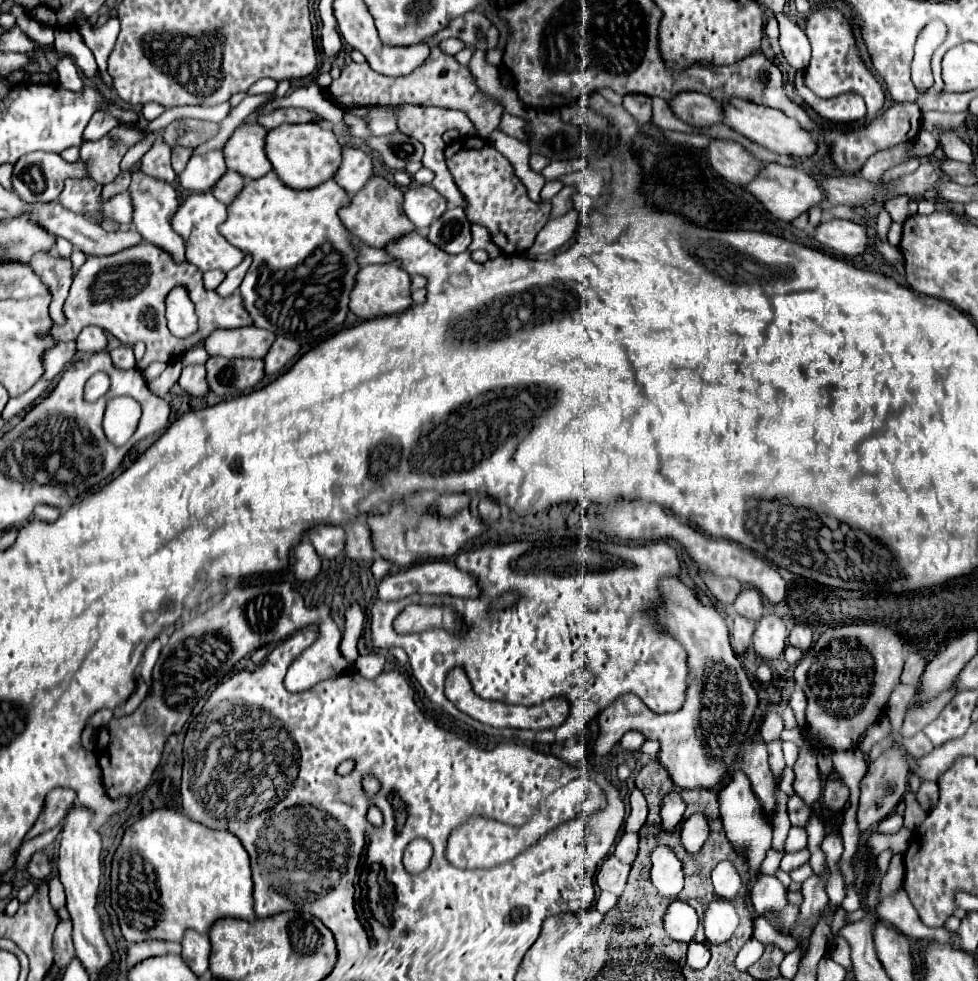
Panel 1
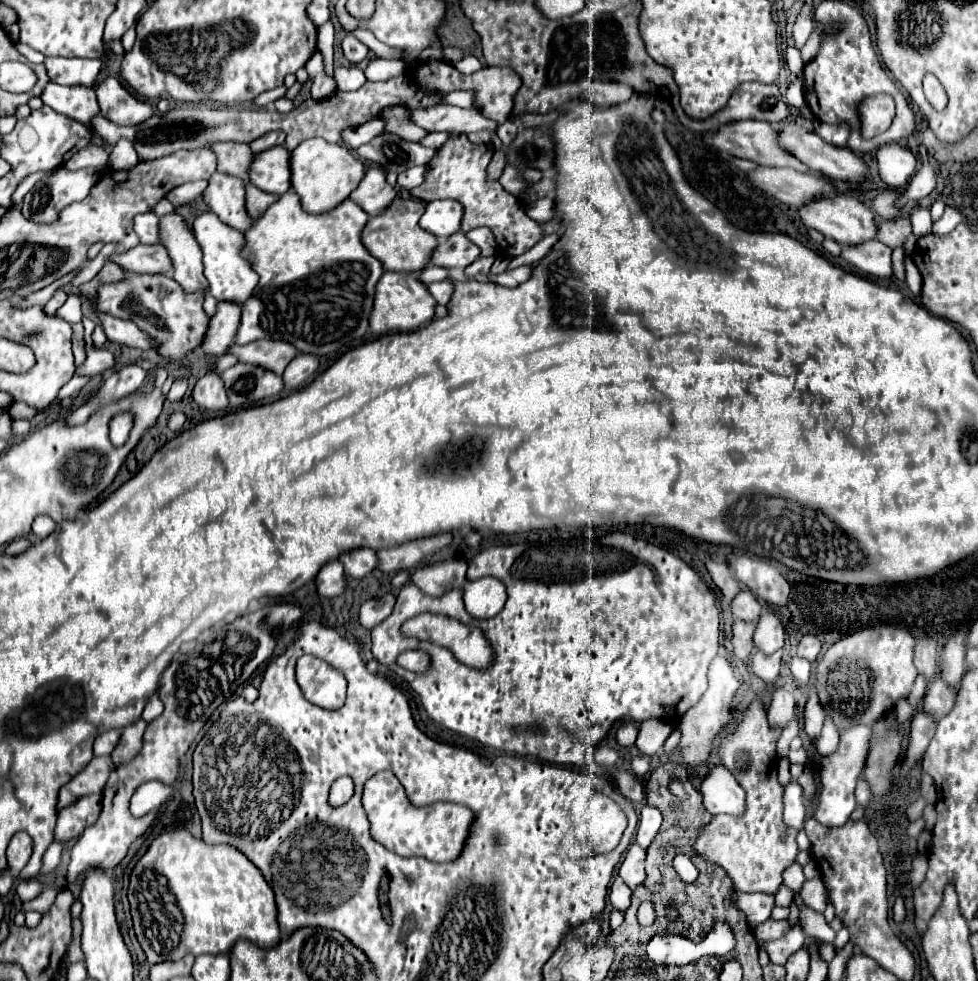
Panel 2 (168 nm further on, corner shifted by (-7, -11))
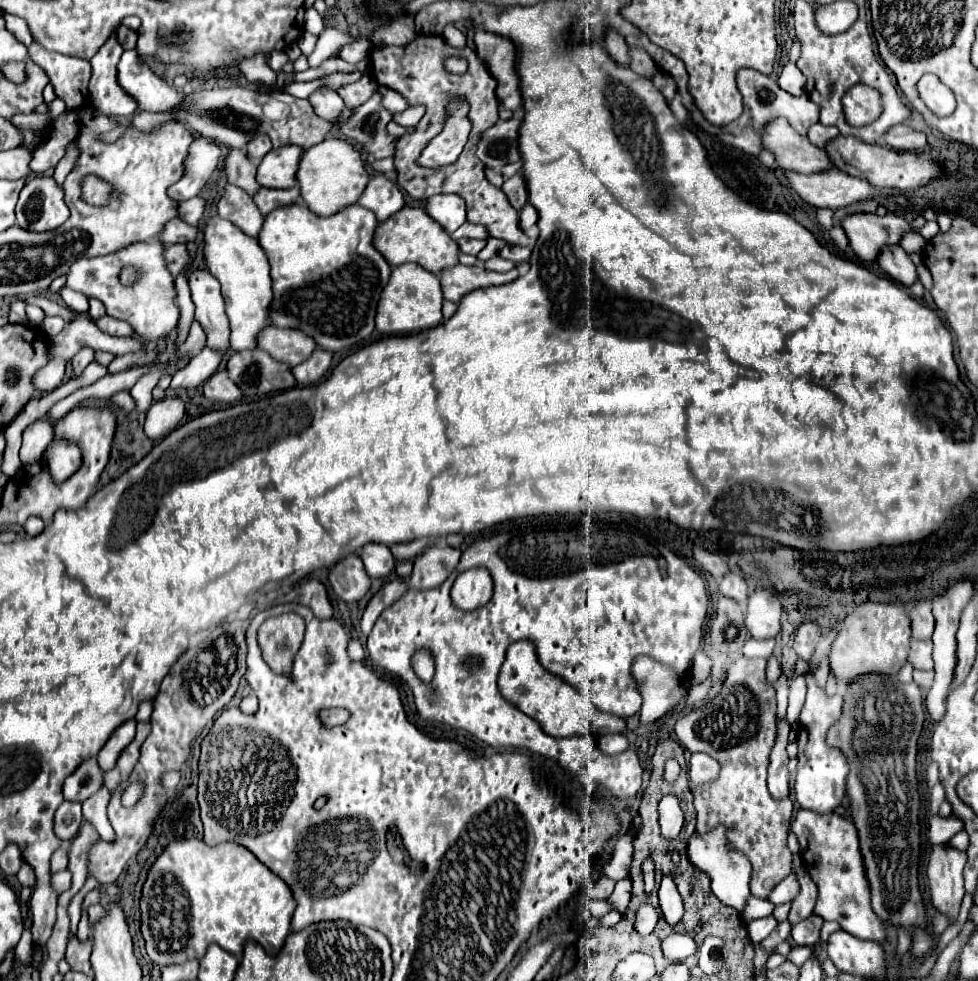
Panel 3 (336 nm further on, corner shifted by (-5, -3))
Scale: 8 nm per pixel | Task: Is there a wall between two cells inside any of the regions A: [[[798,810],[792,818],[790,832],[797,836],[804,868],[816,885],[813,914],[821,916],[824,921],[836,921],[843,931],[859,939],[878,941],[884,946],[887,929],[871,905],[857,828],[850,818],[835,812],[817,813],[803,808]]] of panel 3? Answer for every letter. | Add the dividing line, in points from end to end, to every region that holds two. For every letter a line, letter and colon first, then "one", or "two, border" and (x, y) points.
A: one

